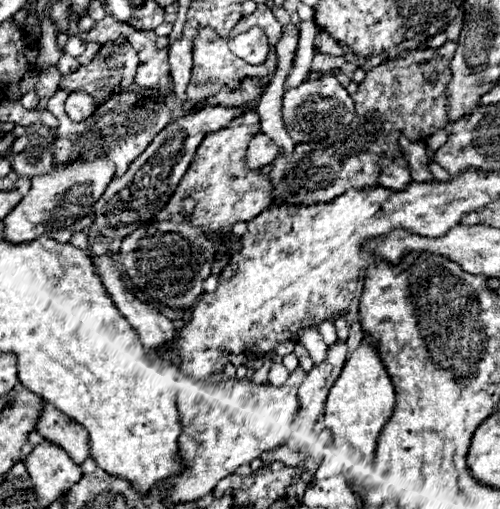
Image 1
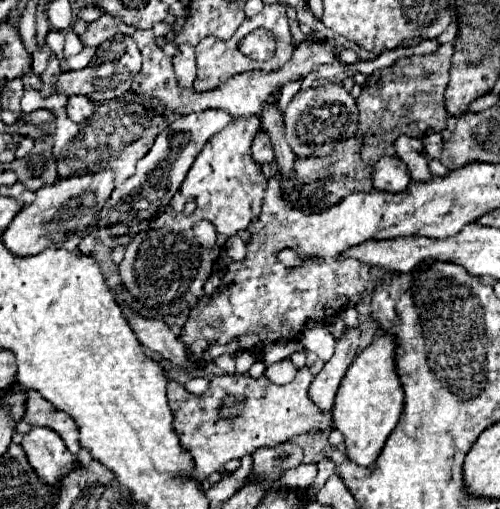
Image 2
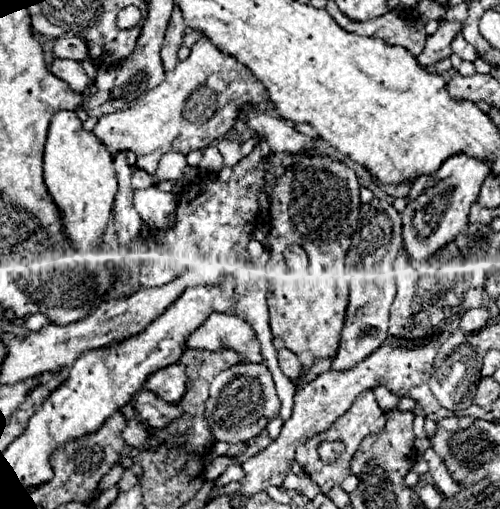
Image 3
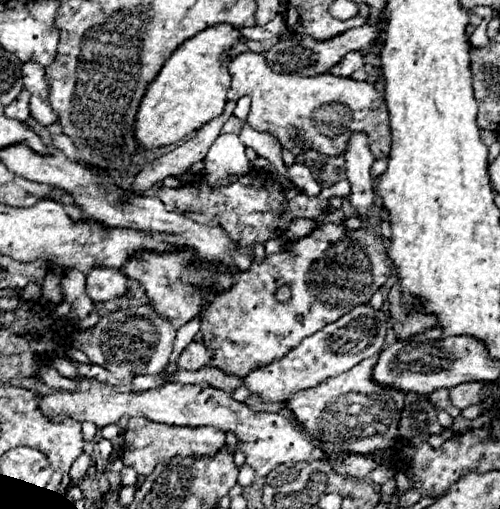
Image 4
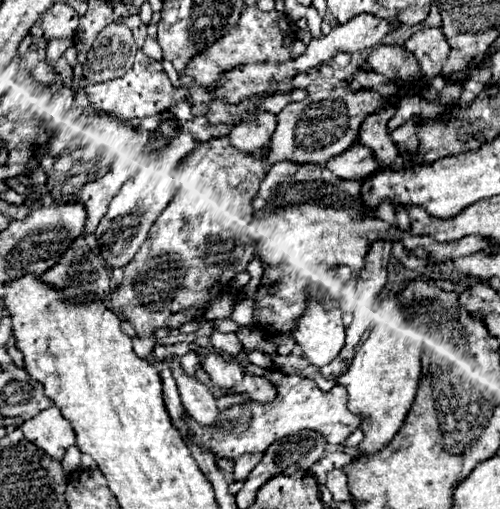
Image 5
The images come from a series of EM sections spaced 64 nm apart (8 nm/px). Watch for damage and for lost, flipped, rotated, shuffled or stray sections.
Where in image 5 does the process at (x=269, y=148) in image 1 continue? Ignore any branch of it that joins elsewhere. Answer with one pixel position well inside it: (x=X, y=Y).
(x=249, y=135)

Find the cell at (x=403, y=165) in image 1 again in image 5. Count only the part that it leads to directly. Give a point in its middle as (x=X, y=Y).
(x=359, y=164)

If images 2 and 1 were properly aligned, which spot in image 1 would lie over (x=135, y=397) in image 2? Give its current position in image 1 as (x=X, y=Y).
(x=143, y=405)

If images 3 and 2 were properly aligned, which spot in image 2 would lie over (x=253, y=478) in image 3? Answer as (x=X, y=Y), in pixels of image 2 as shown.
(x=341, y=50)

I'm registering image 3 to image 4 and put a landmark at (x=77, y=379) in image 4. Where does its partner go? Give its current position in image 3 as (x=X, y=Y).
(x=230, y=466)

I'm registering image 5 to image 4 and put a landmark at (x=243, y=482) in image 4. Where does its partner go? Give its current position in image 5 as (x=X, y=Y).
(x=150, y=39)

